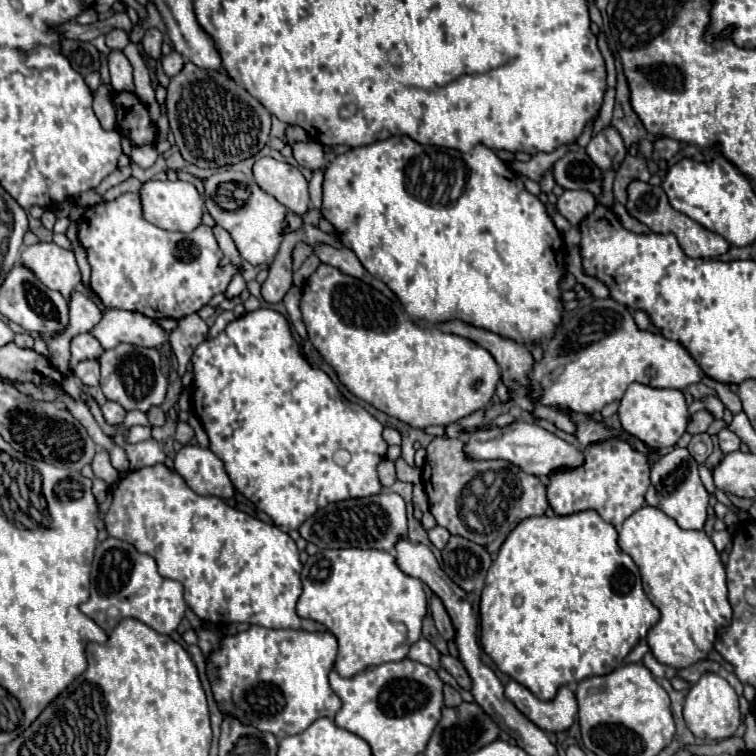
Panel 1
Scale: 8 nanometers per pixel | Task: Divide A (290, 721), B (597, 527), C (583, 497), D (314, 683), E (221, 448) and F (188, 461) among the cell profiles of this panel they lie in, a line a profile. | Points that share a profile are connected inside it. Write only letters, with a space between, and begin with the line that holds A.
A D
B
C
E
F

